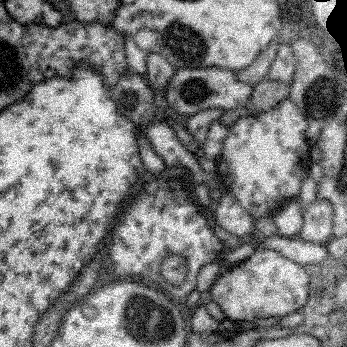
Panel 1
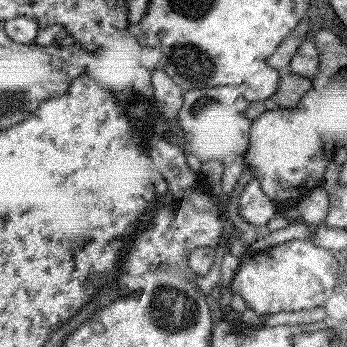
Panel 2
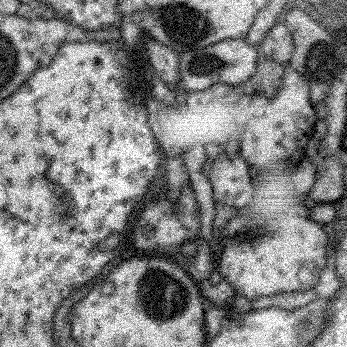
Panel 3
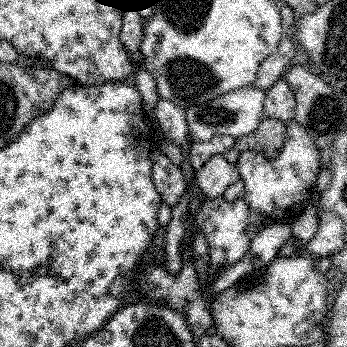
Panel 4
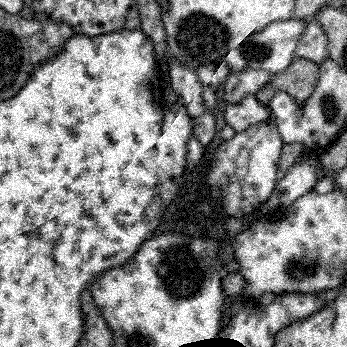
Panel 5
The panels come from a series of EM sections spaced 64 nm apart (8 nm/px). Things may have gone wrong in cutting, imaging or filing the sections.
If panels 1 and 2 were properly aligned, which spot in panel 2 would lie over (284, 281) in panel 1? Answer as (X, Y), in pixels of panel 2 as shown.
(310, 269)

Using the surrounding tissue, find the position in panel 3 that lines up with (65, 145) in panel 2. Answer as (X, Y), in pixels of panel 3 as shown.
(60, 113)

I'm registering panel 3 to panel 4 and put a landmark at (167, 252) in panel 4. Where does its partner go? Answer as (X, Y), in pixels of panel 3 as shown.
(168, 202)

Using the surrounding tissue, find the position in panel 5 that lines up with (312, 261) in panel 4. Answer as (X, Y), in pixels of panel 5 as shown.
(340, 198)

